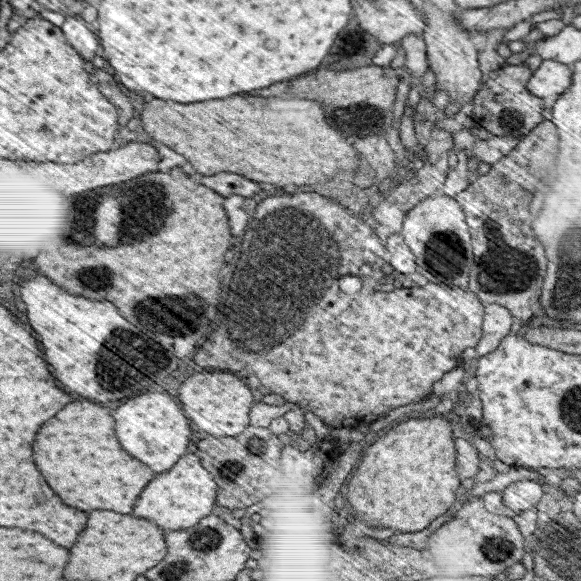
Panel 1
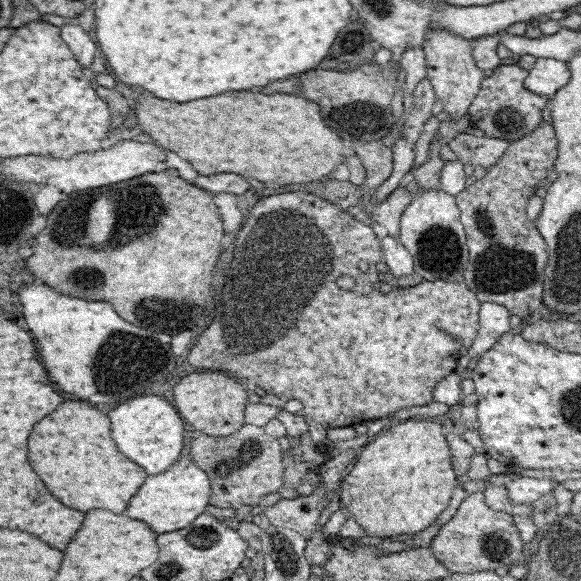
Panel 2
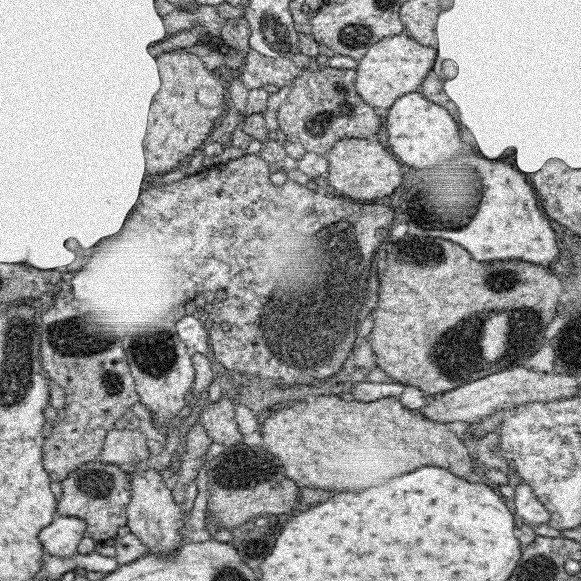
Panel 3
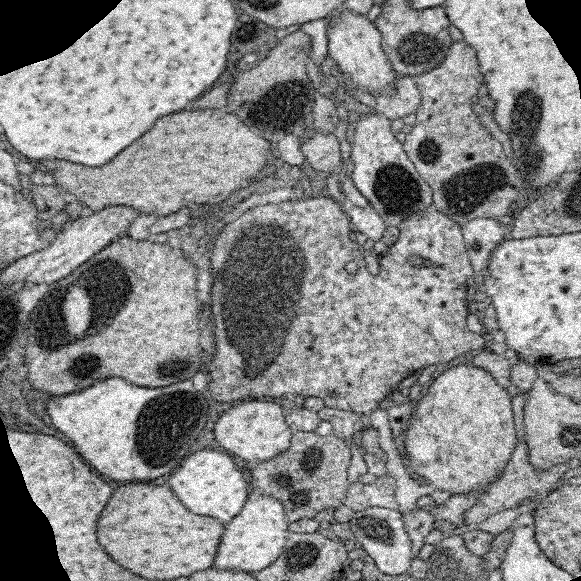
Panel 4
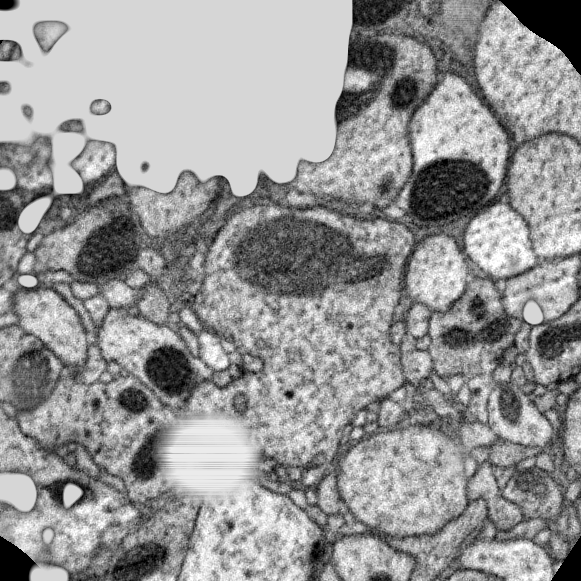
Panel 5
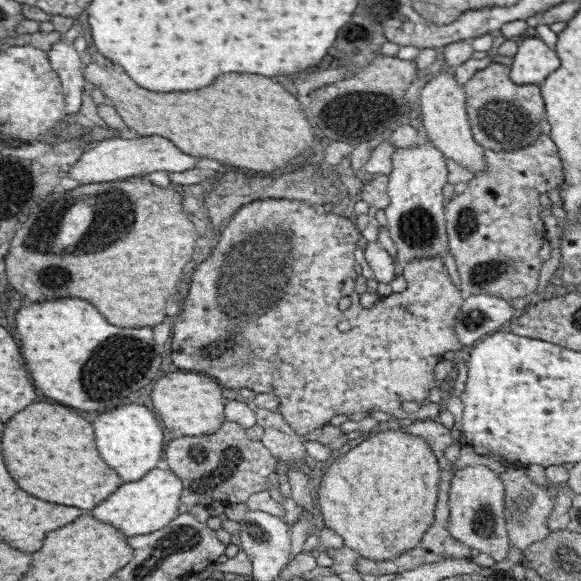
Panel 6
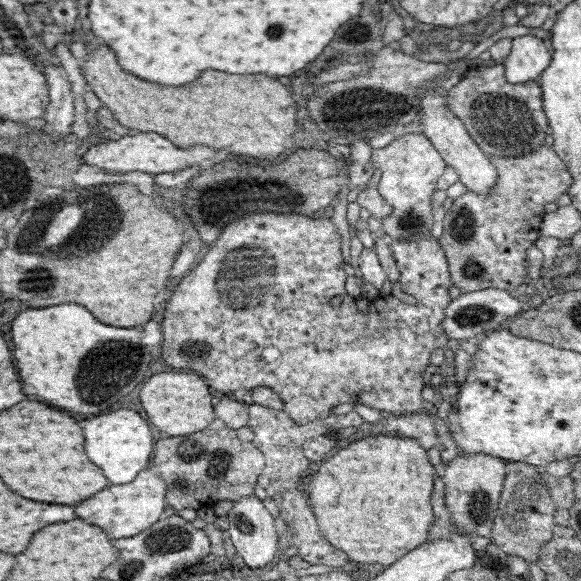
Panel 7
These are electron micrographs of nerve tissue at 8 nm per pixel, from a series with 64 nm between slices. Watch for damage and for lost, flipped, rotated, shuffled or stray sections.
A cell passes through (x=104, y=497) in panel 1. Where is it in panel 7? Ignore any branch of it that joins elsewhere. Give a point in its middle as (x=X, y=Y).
(x=41, y=452)

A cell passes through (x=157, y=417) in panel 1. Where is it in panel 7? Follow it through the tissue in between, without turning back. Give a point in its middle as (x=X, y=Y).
(x=120, y=442)

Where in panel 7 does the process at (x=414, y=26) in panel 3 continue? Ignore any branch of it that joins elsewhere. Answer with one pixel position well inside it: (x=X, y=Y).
(x=66, y=559)

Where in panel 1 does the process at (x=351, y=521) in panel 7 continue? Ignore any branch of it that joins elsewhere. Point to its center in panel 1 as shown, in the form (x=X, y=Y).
(x=408, y=477)

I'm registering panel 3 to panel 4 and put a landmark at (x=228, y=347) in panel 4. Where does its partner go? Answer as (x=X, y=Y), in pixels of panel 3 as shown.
(x=367, y=255)

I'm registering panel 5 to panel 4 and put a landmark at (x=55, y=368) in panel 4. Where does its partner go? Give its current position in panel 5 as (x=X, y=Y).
(x=405, y=72)

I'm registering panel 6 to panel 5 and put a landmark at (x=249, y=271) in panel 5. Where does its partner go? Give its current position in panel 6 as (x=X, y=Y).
(x=297, y=246)

